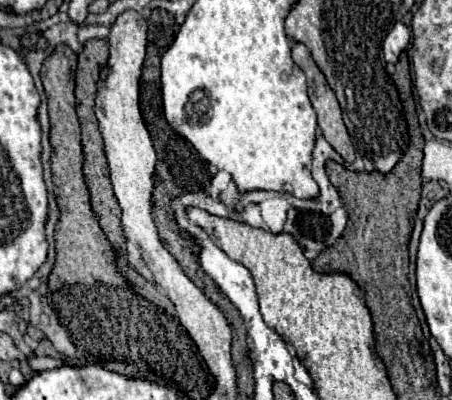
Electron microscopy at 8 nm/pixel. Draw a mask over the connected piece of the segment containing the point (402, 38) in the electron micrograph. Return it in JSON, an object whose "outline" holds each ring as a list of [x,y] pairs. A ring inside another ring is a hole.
{"outline":[[[396,22],[394,30],[390,30],[390,34],[386,36],[386,42],[382,46],[384,60],[390,62],[390,64],[396,64],[398,58],[400,58],[400,54],[408,48],[408,42],[410,42],[408,28],[402,22]]]}

